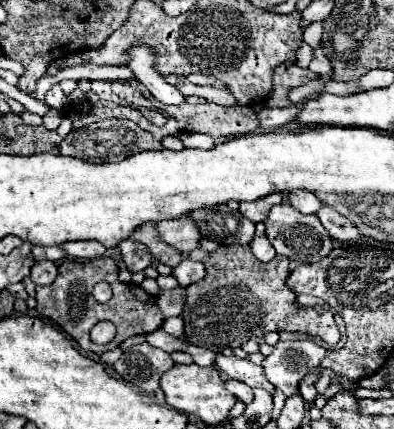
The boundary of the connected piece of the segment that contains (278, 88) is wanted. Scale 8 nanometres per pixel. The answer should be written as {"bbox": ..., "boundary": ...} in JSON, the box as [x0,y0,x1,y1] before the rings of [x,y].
{"bbox":[268,63,304,107],"boundary":[[[280,63],[274,69],[274,87],[268,97],[268,107],[292,107],[288,93],[304,83],[304,69],[294,63]]]}

